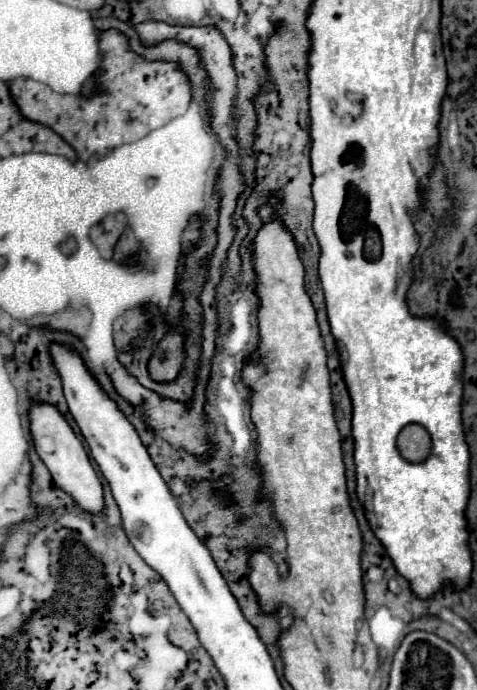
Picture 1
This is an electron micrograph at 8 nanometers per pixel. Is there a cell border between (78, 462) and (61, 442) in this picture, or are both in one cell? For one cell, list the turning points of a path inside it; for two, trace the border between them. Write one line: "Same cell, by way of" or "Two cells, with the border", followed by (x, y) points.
Same cell, by way of (63, 457)

